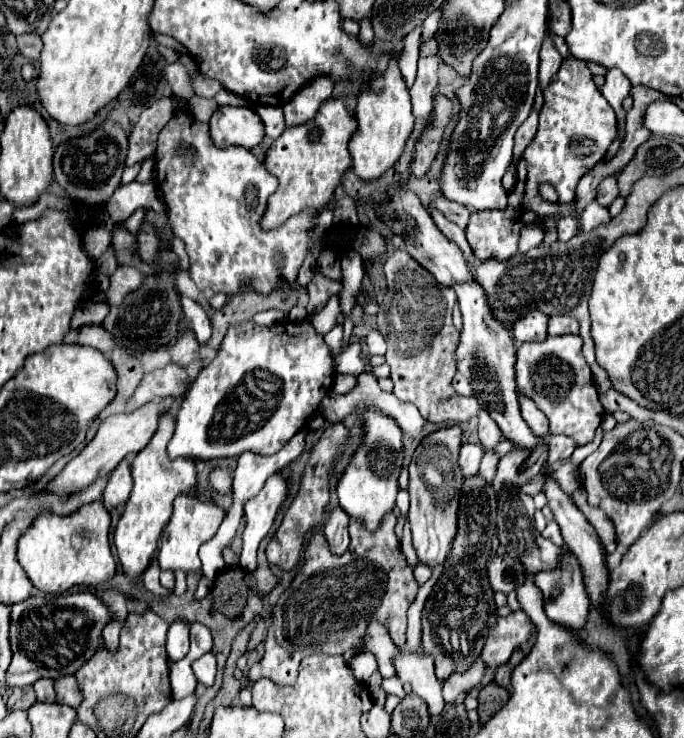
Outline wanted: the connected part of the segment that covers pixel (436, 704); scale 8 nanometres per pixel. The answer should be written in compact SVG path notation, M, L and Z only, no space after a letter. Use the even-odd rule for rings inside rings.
M418 651L416 655L398 655L394 659L396 675L404 683L412 685L412 693L426 701L430 715L436 719L444 711L442 683L434 677L434 663L430 655Z

